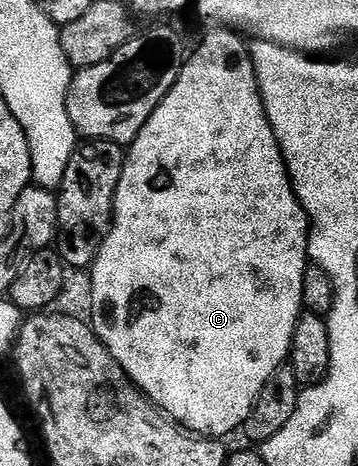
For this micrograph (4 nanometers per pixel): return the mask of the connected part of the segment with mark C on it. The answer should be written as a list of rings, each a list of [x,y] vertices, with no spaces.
[[[215,28],[210,34],[203,39],[202,45],[193,46],[192,52],[187,56],[186,64],[182,66],[180,75],[176,79],[176,83],[172,87],[172,91],[168,91],[168,95],[164,95],[164,99],[156,107],[156,111],[152,111],[152,115],[148,119],[148,123],[144,123],[144,127],[140,127],[140,135],[136,135],[134,142],[126,149],[126,162],[124,163],[124,171],[120,175],[120,187],[116,187],[116,199],[114,200],[114,222],[110,225],[110,234],[104,239],[104,243],[100,247],[100,251],[96,255],[92,268],[89,270],[90,276],[90,317],[89,324],[92,326],[94,333],[100,339],[100,343],[104,343],[104,347],[108,347],[108,351],[112,355],[112,359],[116,359],[116,363],[120,363],[123,373],[132,379],[132,383],[140,392],[146,394],[167,417],[173,419],[181,428],[191,429],[194,433],[200,433],[204,437],[211,439],[229,438],[229,433],[234,433],[245,426],[248,415],[252,411],[252,407],[256,403],[256,399],[264,391],[264,387],[268,383],[268,379],[272,379],[272,375],[284,364],[287,364],[290,348],[292,347],[292,339],[296,331],[296,323],[298,318],[304,312],[302,304],[302,296],[304,295],[304,271],[308,264],[310,255],[310,220],[306,218],[304,207],[300,203],[300,199],[296,195],[296,191],[290,182],[290,176],[286,170],[286,164],[282,158],[282,148],[276,143],[276,135],[272,131],[272,123],[268,123],[268,115],[264,111],[264,103],[260,96],[260,87],[256,79],[256,71],[254,64],[250,58],[249,44],[239,34],[229,29]]]

